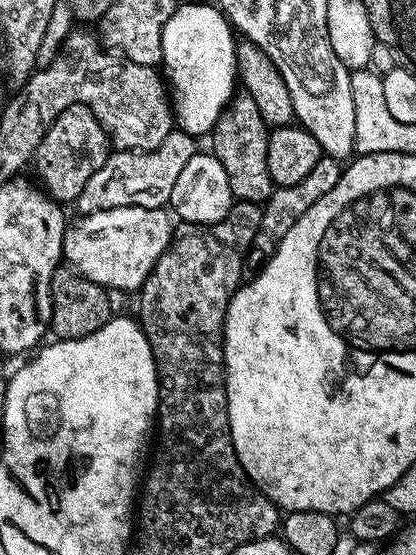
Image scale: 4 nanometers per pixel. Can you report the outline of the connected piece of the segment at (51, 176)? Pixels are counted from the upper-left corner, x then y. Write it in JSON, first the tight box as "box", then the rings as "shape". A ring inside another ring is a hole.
{"box":[35,104,111,202],"shape":[[[76,104],[67,106],[67,110],[55,118],[43,142],[39,142],[35,165],[41,175],[40,183],[48,195],[58,202],[76,202],[79,194],[83,194],[83,186],[87,186],[91,174],[95,174],[95,170],[107,162],[110,154],[111,136],[101,125],[101,119],[86,104]]]}

